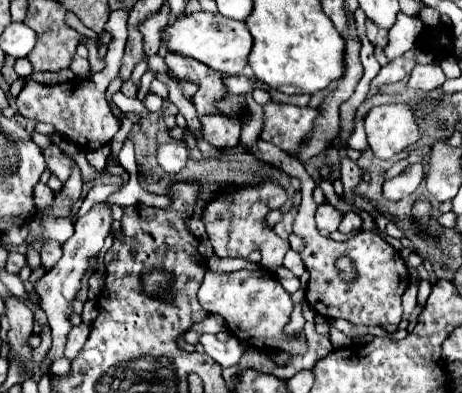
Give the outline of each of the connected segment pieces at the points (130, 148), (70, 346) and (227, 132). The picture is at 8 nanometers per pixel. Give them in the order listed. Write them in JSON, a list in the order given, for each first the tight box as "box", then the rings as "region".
[{"box":[118,138,138,171],"region":[[[132,138],[124,143],[118,158],[126,171],[138,171]]]},{"box":[64,324,90,360],"region":[[[80,324],[80,326],[72,326],[70,332],[68,332],[68,342],[66,342],[66,350],[64,350],[64,356],[68,360],[76,358],[76,354],[82,350],[84,342],[88,340],[88,334],[90,334],[90,326],[86,324]]]},{"box":[200,114,242,148],"region":[[[208,114],[200,118],[204,128],[204,140],[214,148],[232,148],[240,142],[242,120],[228,114]]]}]

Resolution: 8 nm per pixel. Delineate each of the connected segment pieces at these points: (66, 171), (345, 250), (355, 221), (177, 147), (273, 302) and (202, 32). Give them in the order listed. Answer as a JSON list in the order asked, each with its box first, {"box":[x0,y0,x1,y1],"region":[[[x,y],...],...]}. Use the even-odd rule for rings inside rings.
[{"box":[42,144,74,182],"region":[[[50,144],[48,148],[44,148],[42,154],[44,154],[44,158],[46,158],[48,170],[50,170],[58,180],[66,182],[68,176],[70,176],[70,170],[72,170],[74,160],[68,158],[68,156],[66,156],[58,146],[54,146],[54,144]]]},{"box":[250,140,410,328],"region":[[[262,140],[256,146],[252,146],[250,152],[254,152],[254,156],[260,160],[280,162],[280,166],[284,168],[286,174],[296,176],[302,182],[302,204],[300,204],[296,220],[294,220],[294,234],[304,240],[304,250],[300,252],[300,258],[306,266],[306,270],[310,272],[310,280],[306,286],[306,300],[316,310],[316,314],[320,314],[324,318],[334,318],[334,320],[344,318],[352,324],[366,324],[366,326],[388,328],[388,326],[400,324],[400,318],[402,318],[400,298],[410,284],[410,274],[408,274],[408,268],[406,268],[406,262],[402,260],[402,256],[390,244],[386,244],[380,236],[376,236],[372,232],[360,232],[344,242],[336,242],[332,238],[322,236],[312,226],[312,208],[316,208],[316,204],[312,200],[312,192],[314,192],[316,184],[308,176],[304,164],[300,164],[294,158],[288,158],[286,152],[282,152],[278,146],[272,146]],[[342,254],[350,256],[356,264],[358,278],[352,284],[344,284],[334,268],[334,260]]]},{"box":[338,211,362,234],"region":[[[349,211],[344,214],[339,224],[338,230],[341,233],[347,234],[353,230],[359,229],[361,227],[361,224],[362,224],[361,216],[356,212]]]},{"box":[156,142,188,178],"region":[[[184,142],[160,144],[158,150],[156,150],[156,160],[162,166],[162,170],[166,172],[166,176],[174,178],[174,176],[178,176],[186,168],[188,148],[186,148]]]},{"box":[198,268,306,354],"region":[[[266,268],[238,270],[230,274],[216,274],[208,270],[198,292],[198,300],[206,312],[218,314],[226,320],[228,332],[232,332],[232,336],[236,336],[238,340],[246,340],[250,346],[258,350],[284,348],[284,350],[290,350],[290,354],[306,352],[304,338],[292,338],[282,334],[284,326],[290,320],[294,302],[290,294],[282,288],[282,284],[276,280],[276,274]]]},{"box":[166,12,252,74],"region":[[[196,12],[196,14],[184,14],[174,20],[166,28],[168,32],[168,50],[178,52],[184,56],[192,56],[206,66],[214,68],[222,74],[242,74],[244,66],[248,64],[248,54],[252,48],[252,36],[244,22],[236,22],[230,18],[224,18],[222,14],[210,14],[210,12]]]}]

